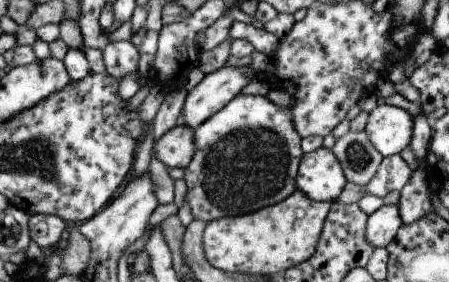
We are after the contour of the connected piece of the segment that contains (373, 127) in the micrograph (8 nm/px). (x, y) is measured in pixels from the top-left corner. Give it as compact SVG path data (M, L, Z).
M377 105L368 112L364 130L370 143L382 156L399 154L409 146L413 117L393 105Z

